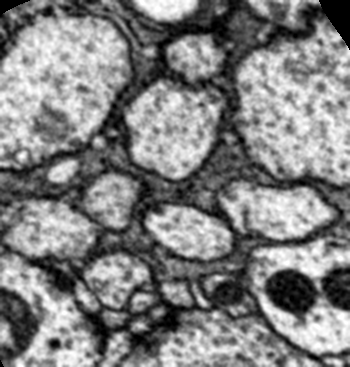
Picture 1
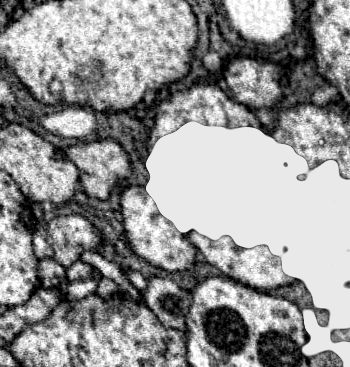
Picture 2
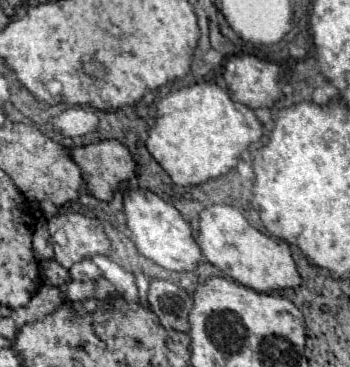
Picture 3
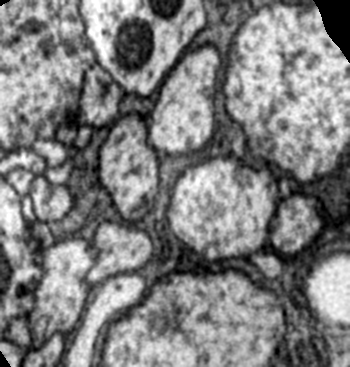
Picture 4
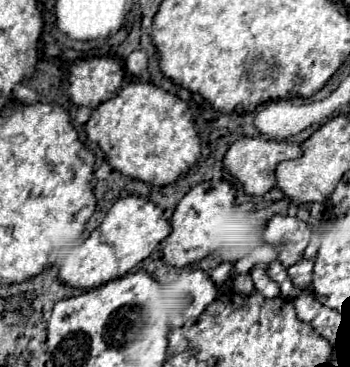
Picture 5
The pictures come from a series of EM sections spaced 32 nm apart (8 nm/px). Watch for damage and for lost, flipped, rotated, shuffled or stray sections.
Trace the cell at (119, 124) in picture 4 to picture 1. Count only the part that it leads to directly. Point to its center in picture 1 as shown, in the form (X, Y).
(190, 233)

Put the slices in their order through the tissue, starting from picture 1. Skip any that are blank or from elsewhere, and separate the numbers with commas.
1, 3, 2, 5, 4

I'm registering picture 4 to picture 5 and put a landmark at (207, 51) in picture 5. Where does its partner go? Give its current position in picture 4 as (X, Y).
(219, 311)

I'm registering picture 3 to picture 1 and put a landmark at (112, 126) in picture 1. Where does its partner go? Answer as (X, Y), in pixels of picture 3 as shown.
(146, 103)

